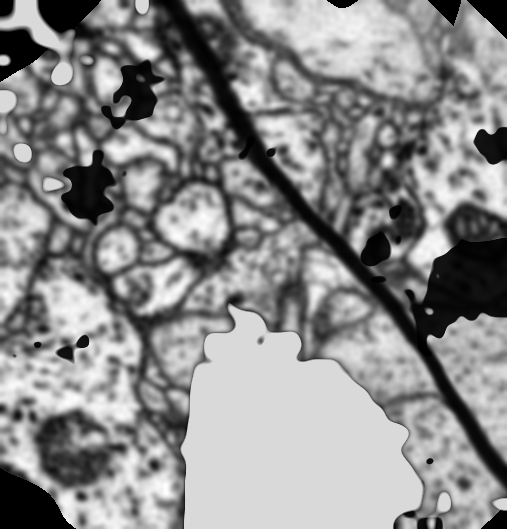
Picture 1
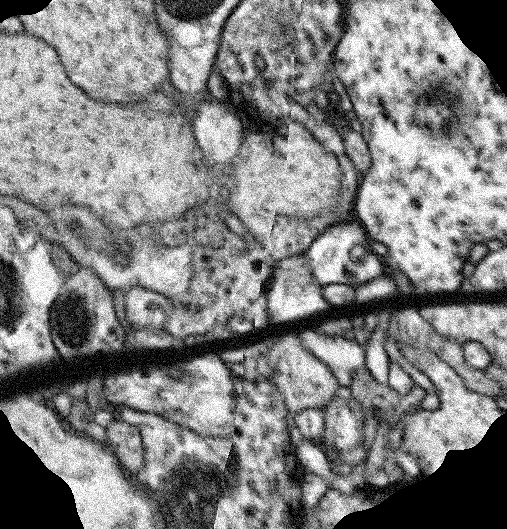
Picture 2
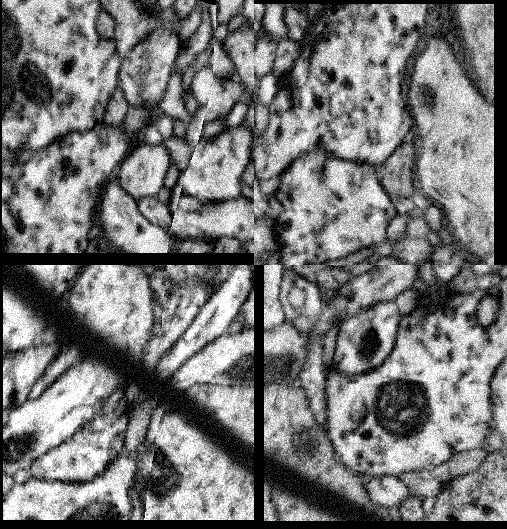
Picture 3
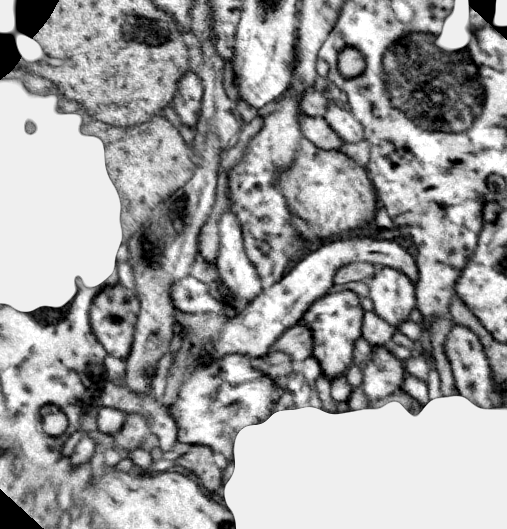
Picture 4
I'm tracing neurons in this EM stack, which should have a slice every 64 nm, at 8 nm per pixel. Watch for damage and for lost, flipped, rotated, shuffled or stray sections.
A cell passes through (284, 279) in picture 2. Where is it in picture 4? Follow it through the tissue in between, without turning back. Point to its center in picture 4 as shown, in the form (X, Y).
(337, 319)

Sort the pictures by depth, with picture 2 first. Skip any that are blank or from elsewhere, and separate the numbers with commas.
2, 1, 3, 4

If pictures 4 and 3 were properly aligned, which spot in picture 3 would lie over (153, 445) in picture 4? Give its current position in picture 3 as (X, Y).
(415, 226)

